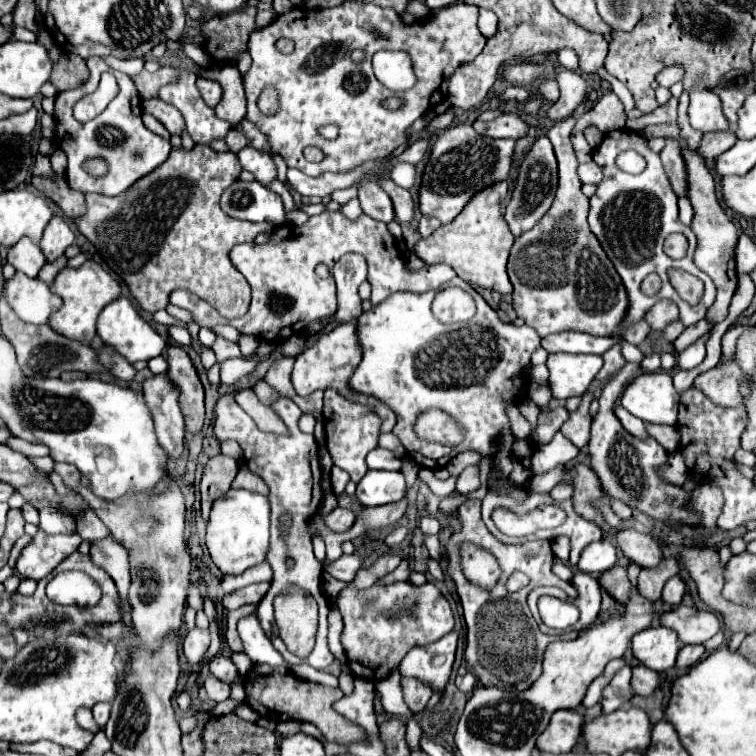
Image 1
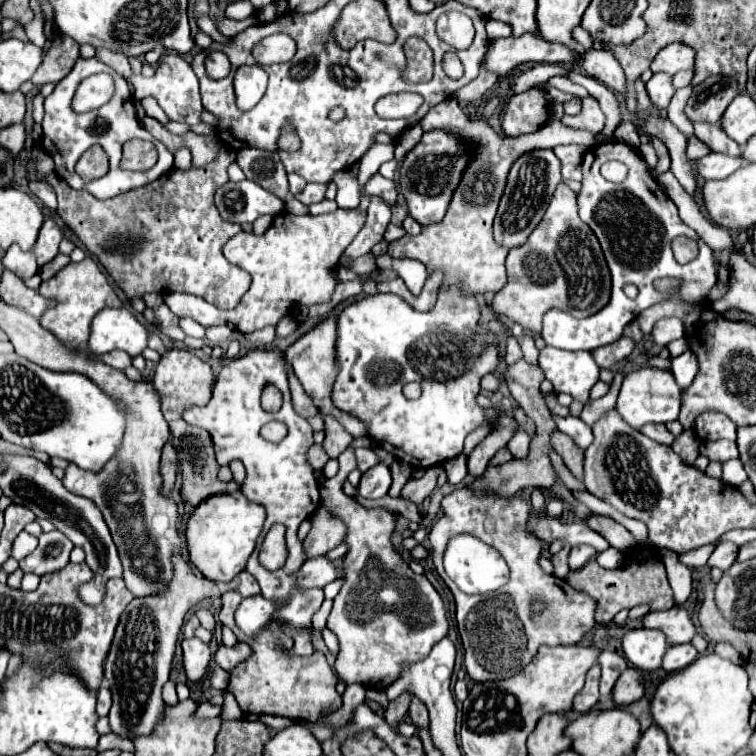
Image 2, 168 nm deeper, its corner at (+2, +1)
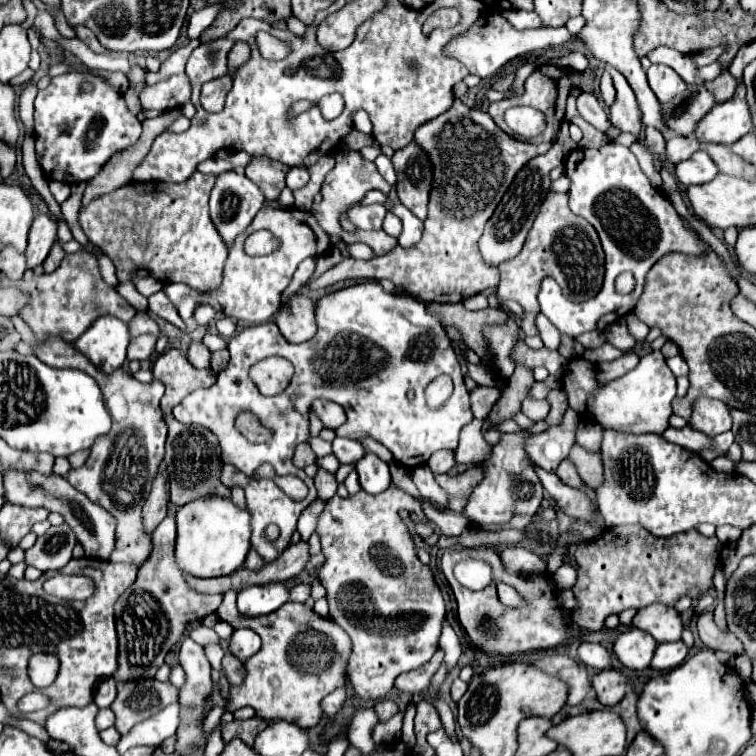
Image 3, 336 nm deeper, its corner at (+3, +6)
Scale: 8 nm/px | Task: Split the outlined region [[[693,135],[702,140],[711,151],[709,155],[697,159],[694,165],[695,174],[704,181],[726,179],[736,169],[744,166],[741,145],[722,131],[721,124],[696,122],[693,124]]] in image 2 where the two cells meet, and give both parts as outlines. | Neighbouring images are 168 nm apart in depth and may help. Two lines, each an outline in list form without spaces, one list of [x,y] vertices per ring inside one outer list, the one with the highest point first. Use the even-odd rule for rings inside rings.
[[[696,122],[693,124],[693,135],[698,140],[710,148],[715,154],[730,155],[738,158],[741,156],[741,145],[730,139],[726,132],[722,131],[721,124],[710,124],[705,122]]]
[[[711,152],[709,155],[697,159],[694,165],[694,172],[704,181],[726,179],[734,174],[736,169],[744,166],[745,158],[730,157],[730,155],[715,154]]]

